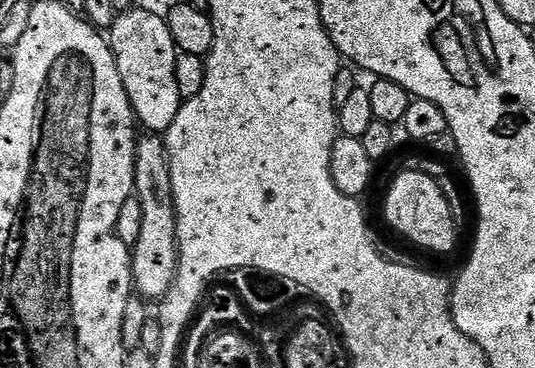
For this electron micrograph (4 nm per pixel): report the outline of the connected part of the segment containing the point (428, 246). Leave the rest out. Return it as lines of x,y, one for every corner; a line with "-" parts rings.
404,171
389,185
384,195
384,219
402,238
424,251
448,255
456,247
457,212
453,211
450,201
446,201
446,193
438,189
438,181
421,171

